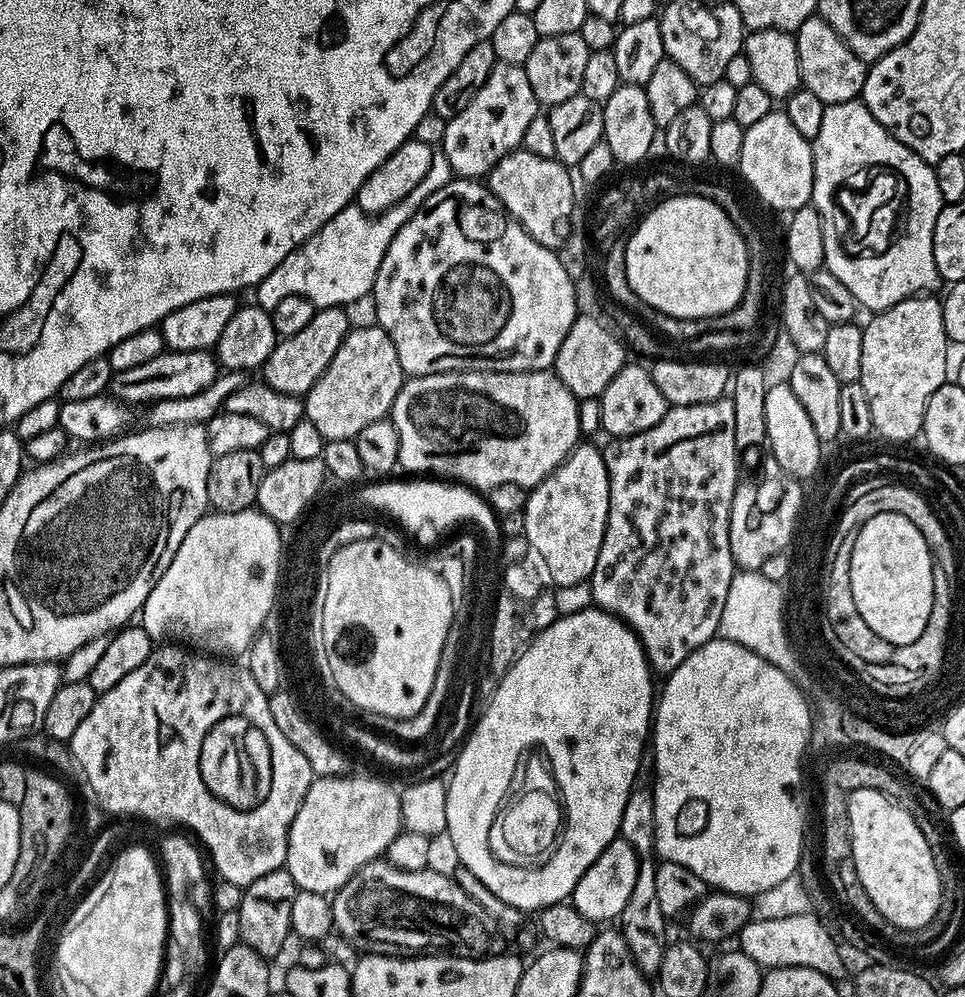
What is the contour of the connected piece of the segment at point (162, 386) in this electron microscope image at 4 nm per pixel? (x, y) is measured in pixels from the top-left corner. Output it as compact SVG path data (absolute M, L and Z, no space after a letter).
M166 350L158 354L158 358L153 358L151 362L145 362L143 366L134 366L134 370L122 370L115 373L110 385L111 395L115 396L121 404L135 406L147 406L153 400L162 398L182 398L186 394L198 394L198 390L206 390L210 382L214 382L218 375L218 361L211 351L203 352L173 352Z

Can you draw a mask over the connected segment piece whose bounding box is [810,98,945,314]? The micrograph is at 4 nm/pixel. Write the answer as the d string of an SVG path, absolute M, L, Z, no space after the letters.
M860 98L827 105L822 114L822 126L810 143L814 166L810 204L820 211L823 220L832 222L836 216L834 208L838 204L832 198L835 194L837 197L838 189L845 183L844 168L872 170L879 166L901 176L908 187L907 211L912 212L912 217L909 220L907 217L903 225L898 242L894 242L892 249L879 254L853 254L847 247L844 249L832 234L825 235L824 268L834 274L834 278L838 278L850 294L854 294L861 309L869 308L872 314L885 312L890 306L909 300L911 296L931 293L932 287L941 283L940 271L934 262L934 226L938 226L938 214L945 206L942 190L938 190L935 167L888 133Z

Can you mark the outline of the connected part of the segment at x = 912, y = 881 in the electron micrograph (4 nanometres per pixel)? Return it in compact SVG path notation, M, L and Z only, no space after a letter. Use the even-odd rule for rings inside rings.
M869 788L854 790L848 795L848 821L850 822L850 834L852 835L852 863L856 866L856 879L860 881L860 885L866 890L870 902L879 910L882 918L889 920L896 928L924 928L934 918L934 914L938 914L938 910L942 906L941 869L936 868L936 860L932 857L932 848L928 845L927 838L924 837L925 829L916 823L916 817L912 815L907 807L904 807L903 803L891 800L883 792L870 790Z

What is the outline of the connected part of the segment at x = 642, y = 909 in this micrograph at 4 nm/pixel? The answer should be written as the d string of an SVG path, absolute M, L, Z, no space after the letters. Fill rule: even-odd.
M637 786L626 798L626 807L622 809L619 839L630 842L640 861L636 866L634 890L630 890L630 898L626 898L626 906L618 917L618 930L624 935L626 946L632 955L632 961L646 974L659 973L664 957L664 949L668 936L669 921L662 914L662 906L658 906L658 889L654 883L657 861L648 860L654 856L656 846L656 819L654 818L654 798L652 788Z

